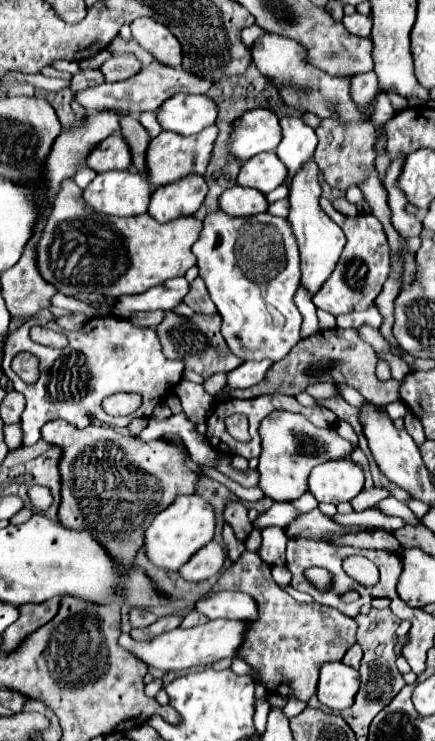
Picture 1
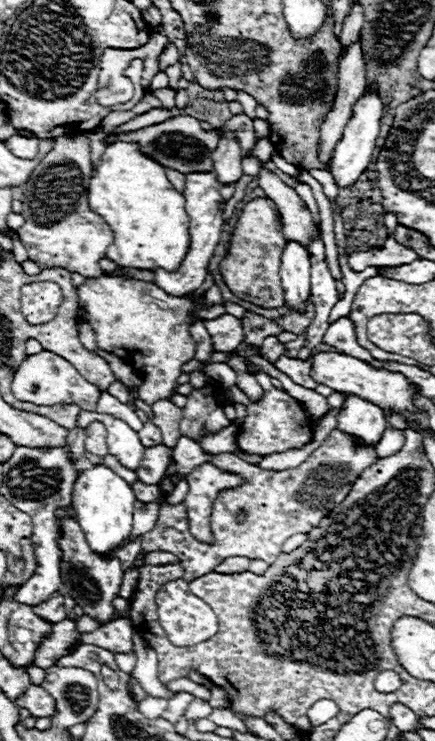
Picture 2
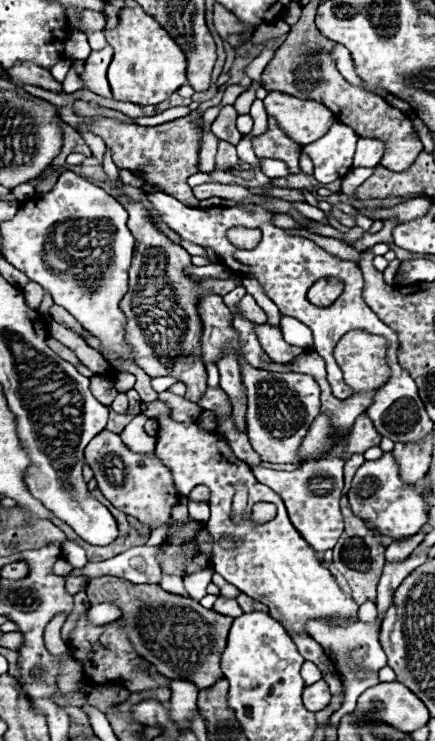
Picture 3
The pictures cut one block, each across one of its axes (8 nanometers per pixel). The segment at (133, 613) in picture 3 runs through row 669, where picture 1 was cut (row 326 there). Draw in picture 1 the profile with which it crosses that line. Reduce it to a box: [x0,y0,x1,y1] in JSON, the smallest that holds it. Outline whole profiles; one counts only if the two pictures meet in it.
[156,310,242,380]

